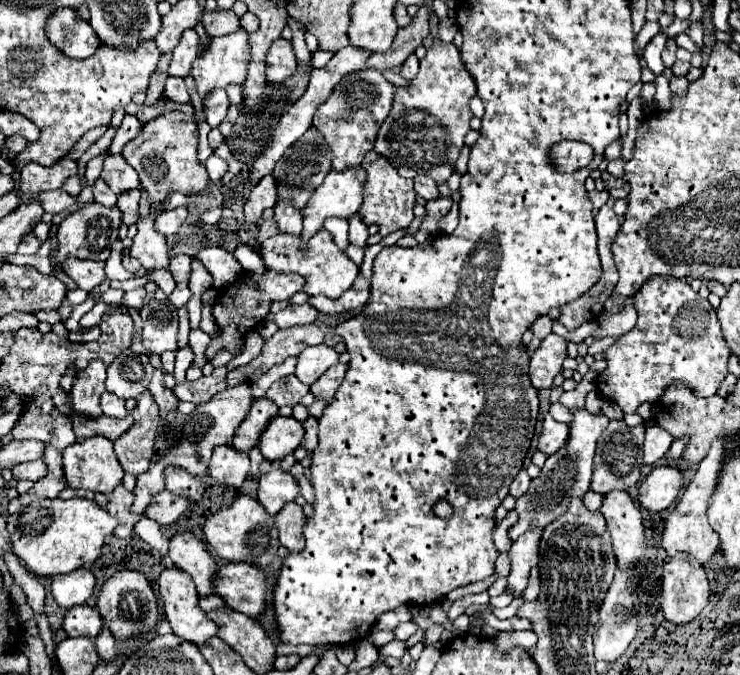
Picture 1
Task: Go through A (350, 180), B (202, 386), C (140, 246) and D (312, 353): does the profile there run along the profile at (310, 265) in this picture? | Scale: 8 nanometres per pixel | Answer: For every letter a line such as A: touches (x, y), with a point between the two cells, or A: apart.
A: touches (309, 239)
B: apart
C: apart
D: apart

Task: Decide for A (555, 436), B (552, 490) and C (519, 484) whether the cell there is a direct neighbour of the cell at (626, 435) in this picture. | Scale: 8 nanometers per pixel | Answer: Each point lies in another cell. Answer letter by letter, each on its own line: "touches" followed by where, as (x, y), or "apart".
A: apart
B: touches (594, 454)
C: apart

